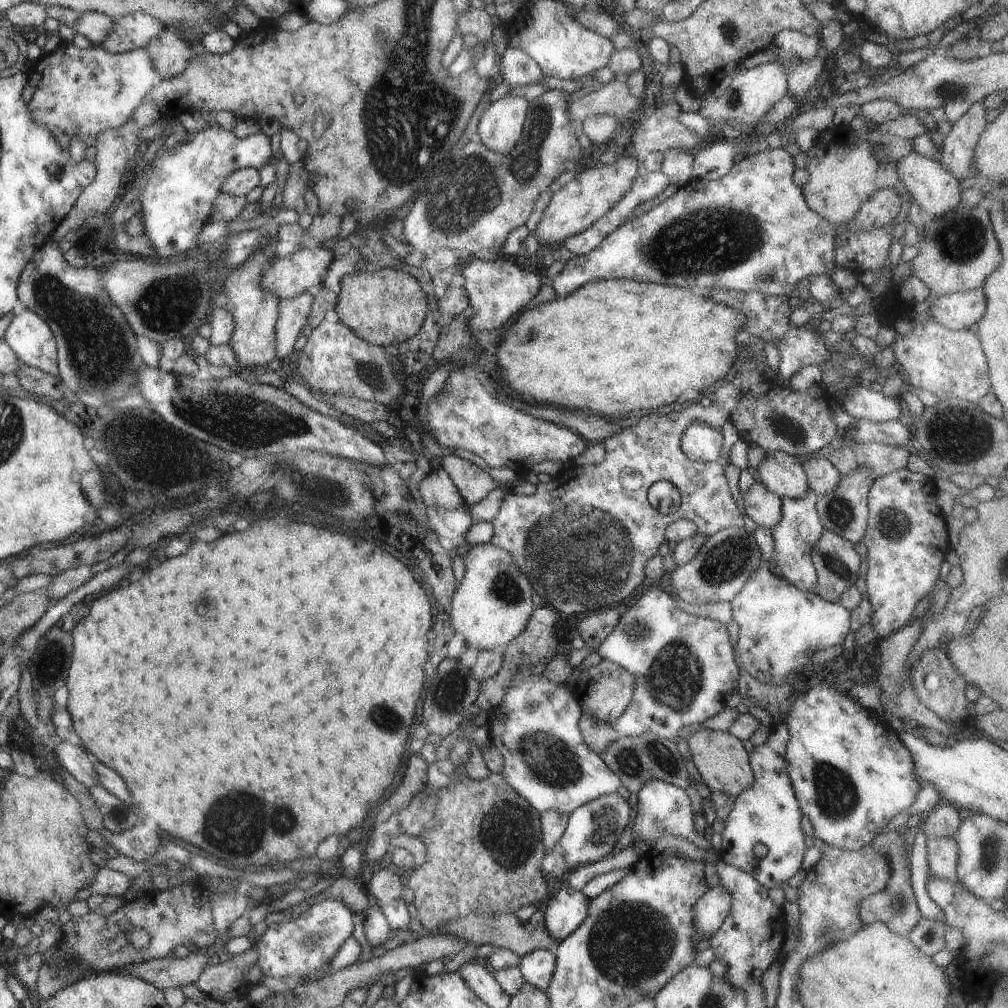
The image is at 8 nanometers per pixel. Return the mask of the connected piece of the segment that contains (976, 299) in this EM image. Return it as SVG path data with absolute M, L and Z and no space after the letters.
M981 287L970 291L945 293L929 306L929 316L949 330L968 329L985 312L986 302Z

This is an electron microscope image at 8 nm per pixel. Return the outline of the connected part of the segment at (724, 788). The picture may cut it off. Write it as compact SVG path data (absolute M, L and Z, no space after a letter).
M694 727L686 742L699 778L710 792L721 792L734 799L741 790L751 786L753 772L749 766L749 753L745 751L738 738L731 736L727 731Z

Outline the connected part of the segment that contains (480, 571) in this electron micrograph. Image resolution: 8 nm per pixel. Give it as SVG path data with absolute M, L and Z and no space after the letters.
M477 544L461 552L464 572L452 592L448 610L449 625L463 636L465 647L475 650L504 648L527 624L533 604L527 578L513 564L509 552L493 544Z

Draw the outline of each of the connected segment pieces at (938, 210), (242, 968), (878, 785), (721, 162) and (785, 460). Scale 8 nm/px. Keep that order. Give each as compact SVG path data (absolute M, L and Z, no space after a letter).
M911 151L896 162L896 173L899 180L903 182L910 198L915 200L919 206L924 221L939 218L947 212L953 212L959 206L961 196L959 182L947 170L943 170L940 163L935 162L935 160Z
M252 945L249 950L245 950L245 952L241 952L241 954L233 955L232 958L228 960L223 962L214 960L205 965L203 970L199 973L197 980L193 982L193 986L195 986L201 994L205 994L205 996L211 1000L215 1000L222 1004L232 1002L239 1005L244 1002L244 998L249 990L256 985L245 979L245 972L257 962L257 950Z
M817 684L805 692L791 692L788 698L791 706L783 723L789 732L789 740L783 755L793 794L801 816L805 814L811 824L813 838L841 850L852 851L869 845L895 814L905 812L913 804L920 789L919 784L915 784L917 778L913 776L913 760L907 747L886 720L862 707L845 692L839 692L835 686Z
M712 139L700 147L692 160L691 180L703 178L713 180L721 178L732 166L734 141Z
M781 451L765 453L756 471L761 484L780 498L803 496L808 490L803 467L794 455Z

